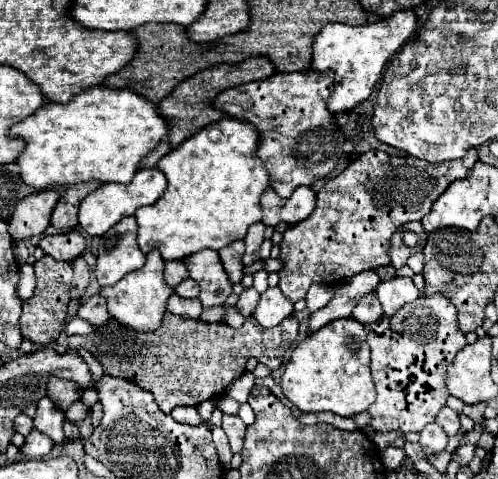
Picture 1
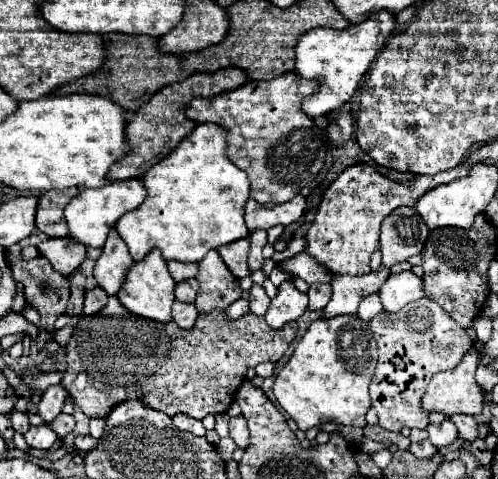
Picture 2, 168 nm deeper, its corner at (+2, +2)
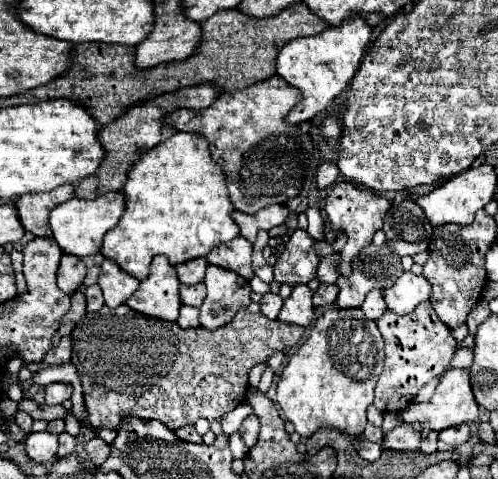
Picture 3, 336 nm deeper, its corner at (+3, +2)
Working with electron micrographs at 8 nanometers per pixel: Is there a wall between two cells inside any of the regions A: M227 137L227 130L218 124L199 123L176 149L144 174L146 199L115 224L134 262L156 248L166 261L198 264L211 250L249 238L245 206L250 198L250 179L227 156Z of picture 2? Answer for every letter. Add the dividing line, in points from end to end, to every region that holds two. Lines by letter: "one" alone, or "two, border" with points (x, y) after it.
A: one

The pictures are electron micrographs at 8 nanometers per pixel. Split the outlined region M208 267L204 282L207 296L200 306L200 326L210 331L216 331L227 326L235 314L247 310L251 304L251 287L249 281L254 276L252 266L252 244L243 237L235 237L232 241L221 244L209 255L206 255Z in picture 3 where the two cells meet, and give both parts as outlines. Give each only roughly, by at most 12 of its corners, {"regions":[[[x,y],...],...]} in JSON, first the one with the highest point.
{"regions":[[[243,237],[221,244],[208,264],[254,276],[252,244]],[[208,264],[200,326],[216,331],[252,302],[249,281]]]}

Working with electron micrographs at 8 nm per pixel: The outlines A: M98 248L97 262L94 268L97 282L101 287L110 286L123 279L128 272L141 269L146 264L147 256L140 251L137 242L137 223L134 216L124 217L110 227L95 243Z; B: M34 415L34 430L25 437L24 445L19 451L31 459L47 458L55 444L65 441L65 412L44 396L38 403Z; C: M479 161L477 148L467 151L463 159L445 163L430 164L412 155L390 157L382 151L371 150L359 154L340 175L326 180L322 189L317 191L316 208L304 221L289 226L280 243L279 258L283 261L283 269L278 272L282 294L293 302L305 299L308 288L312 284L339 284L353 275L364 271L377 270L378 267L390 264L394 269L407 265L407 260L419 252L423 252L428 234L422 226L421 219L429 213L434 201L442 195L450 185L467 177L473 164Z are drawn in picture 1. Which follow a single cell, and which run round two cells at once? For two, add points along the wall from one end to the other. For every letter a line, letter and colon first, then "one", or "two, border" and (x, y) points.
A: one
B: two, border (35, 428), (44, 432), (55, 443)
C: two, border (420, 221), (404, 222), (391, 235), (388, 240), (387, 249), (389, 263)

